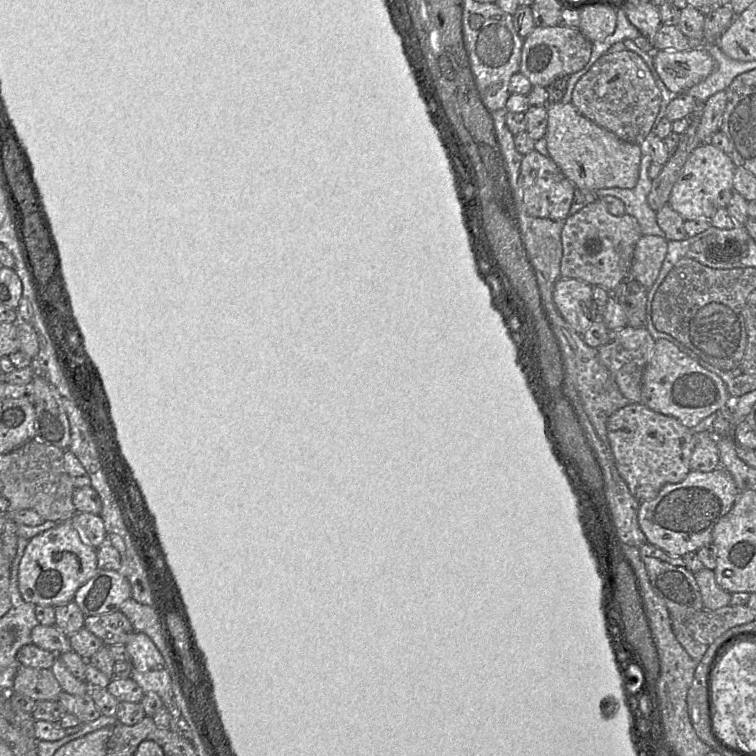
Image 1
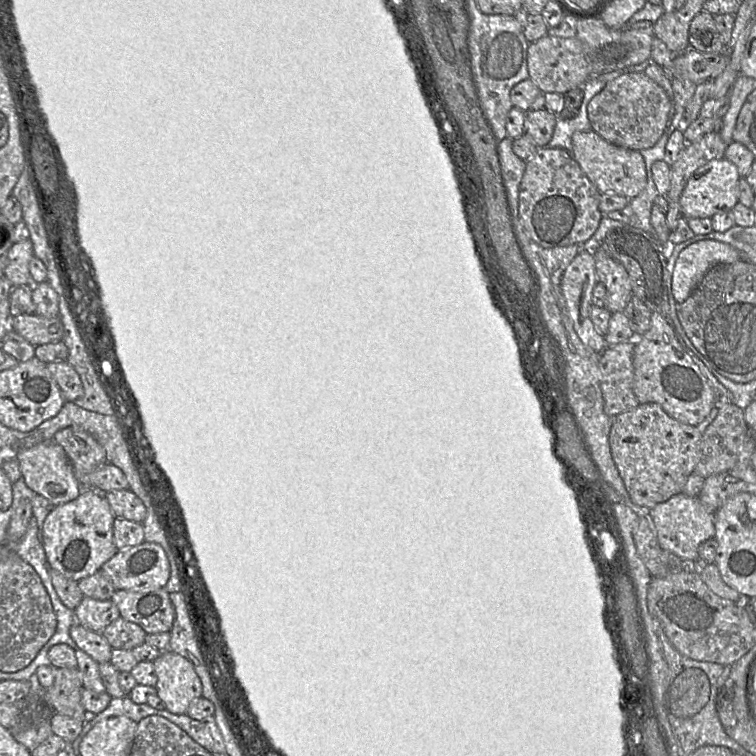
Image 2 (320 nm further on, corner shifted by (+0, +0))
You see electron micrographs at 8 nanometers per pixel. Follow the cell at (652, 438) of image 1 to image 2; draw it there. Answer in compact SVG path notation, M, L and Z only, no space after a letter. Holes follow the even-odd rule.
M638 404L613 417L610 431L612 458L619 470L631 501L639 508L650 509L683 488L700 458L702 434L696 426L671 418L660 405Z

